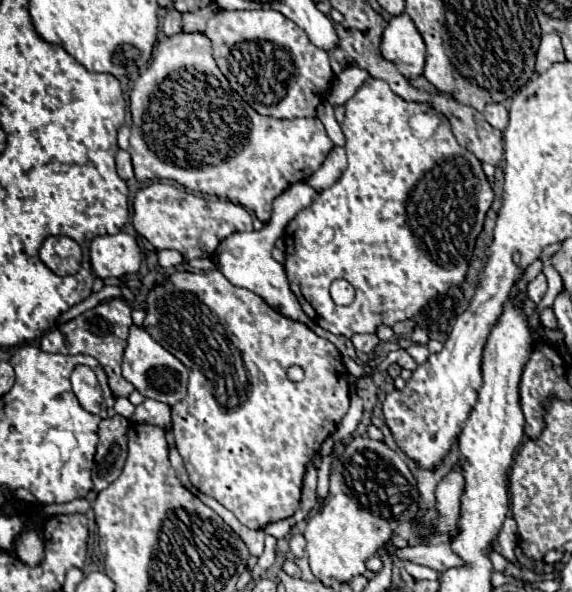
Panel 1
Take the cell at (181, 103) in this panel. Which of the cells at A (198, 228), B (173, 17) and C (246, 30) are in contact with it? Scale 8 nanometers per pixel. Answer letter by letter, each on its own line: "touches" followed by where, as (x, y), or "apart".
A: touches (221, 199)
B: touches (172, 35)
C: touches (240, 94)

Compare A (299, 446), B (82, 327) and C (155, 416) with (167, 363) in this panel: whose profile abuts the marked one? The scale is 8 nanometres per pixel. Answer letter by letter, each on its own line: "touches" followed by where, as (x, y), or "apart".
A: touches (176, 358)
B: touches (122, 359)
C: touches (159, 401)

